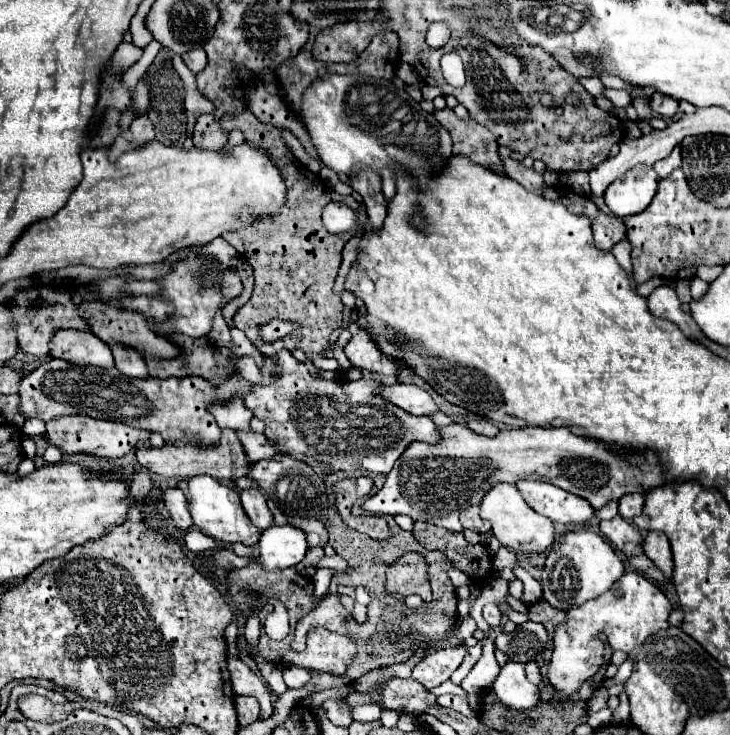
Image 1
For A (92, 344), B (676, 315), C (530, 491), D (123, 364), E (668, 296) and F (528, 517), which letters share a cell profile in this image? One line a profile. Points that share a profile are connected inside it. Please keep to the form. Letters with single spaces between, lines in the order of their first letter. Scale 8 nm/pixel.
A
B E
C
D
F

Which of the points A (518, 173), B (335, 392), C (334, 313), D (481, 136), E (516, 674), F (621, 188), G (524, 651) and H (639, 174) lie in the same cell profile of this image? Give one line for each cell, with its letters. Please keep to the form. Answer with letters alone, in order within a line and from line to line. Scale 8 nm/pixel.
A
B
C
D
E
F H
G

